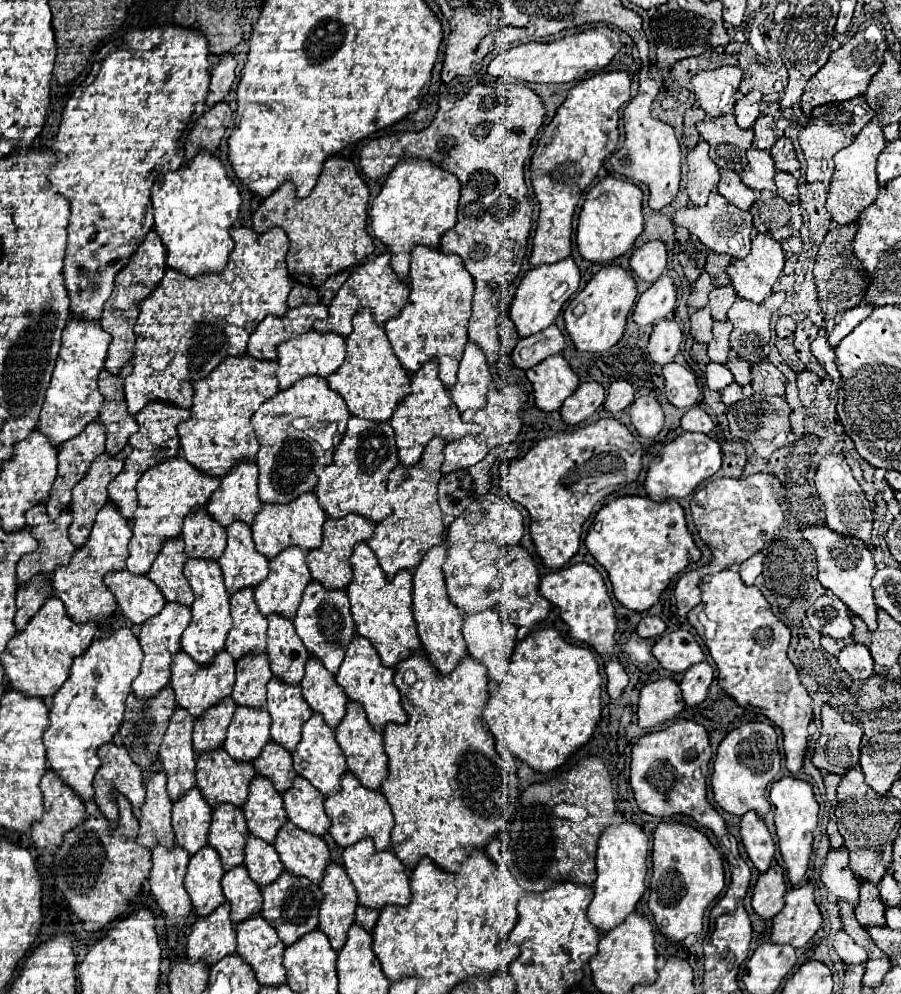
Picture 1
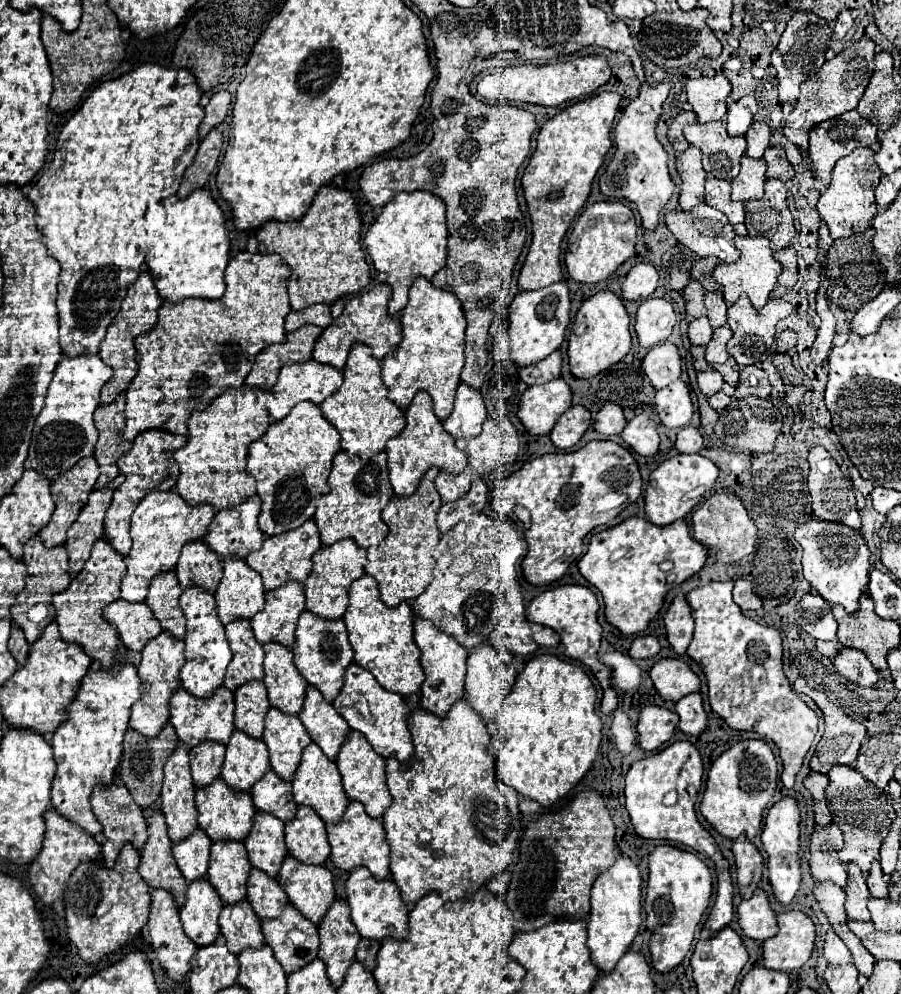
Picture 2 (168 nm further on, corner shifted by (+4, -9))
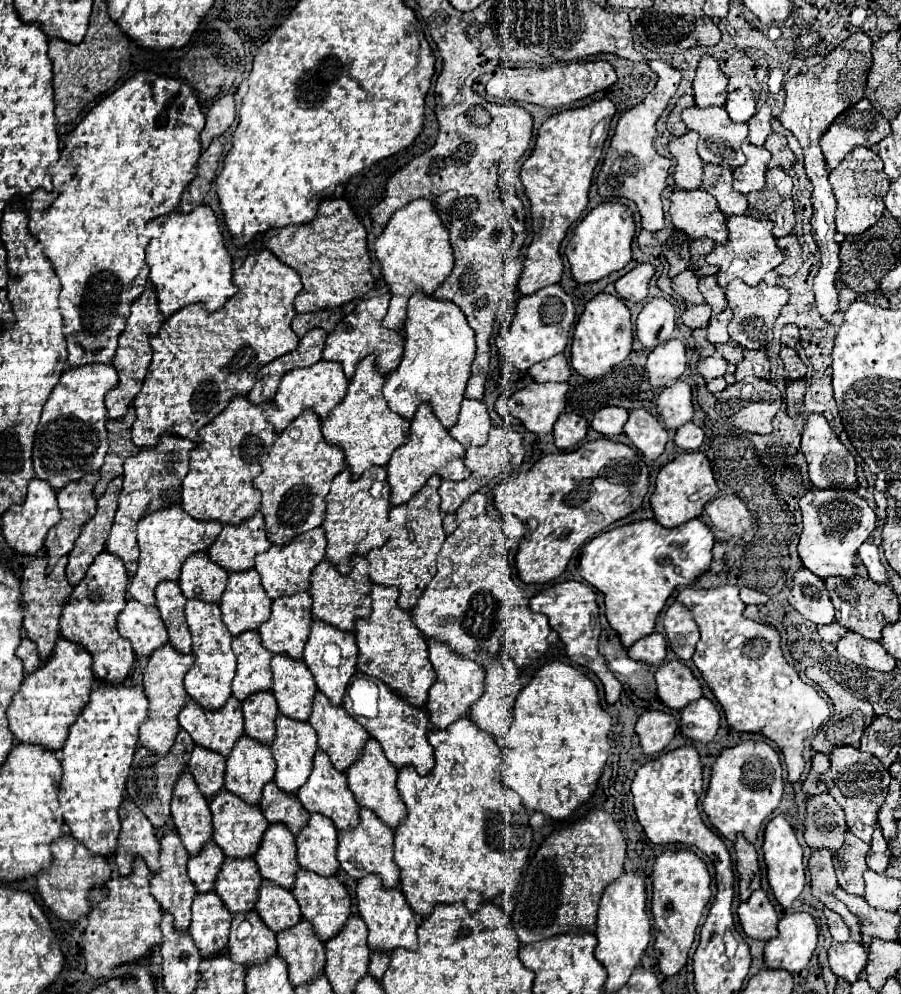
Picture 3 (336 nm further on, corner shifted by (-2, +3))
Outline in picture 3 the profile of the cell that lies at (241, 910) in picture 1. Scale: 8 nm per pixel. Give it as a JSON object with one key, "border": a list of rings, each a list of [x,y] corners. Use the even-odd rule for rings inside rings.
{"border":[[[247,912],[247,916],[233,916],[227,954],[245,968],[263,964],[277,954],[275,934],[263,924],[257,912]]]}

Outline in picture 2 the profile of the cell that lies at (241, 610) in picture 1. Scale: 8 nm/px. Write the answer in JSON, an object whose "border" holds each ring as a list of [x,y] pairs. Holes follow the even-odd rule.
{"border":[[[233,620],[225,626],[233,658],[227,666],[225,686],[239,688],[249,680],[263,678],[263,646],[253,636],[249,620]]]}

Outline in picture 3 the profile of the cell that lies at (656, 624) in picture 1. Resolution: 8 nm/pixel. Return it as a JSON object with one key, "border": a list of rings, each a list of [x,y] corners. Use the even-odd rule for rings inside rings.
{"border":[[[651,634],[643,640],[637,640],[637,644],[629,648],[629,656],[633,660],[645,662],[651,666],[659,666],[665,660],[665,652],[667,652],[667,642],[661,634]]]}

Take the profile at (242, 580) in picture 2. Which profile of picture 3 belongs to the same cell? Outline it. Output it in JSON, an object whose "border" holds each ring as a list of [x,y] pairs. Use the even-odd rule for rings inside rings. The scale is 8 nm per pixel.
{"border":[[[255,570],[229,574],[219,608],[223,612],[223,622],[233,638],[247,630],[259,630],[259,626],[271,616],[271,600],[267,600]]]}

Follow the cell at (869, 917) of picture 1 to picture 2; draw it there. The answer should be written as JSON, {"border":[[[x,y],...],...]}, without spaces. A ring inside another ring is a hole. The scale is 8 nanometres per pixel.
{"border":[[[849,864],[845,894],[847,894],[847,900],[845,900],[847,916],[849,916],[851,920],[871,920],[871,912],[869,912],[869,908],[867,908],[869,890],[867,890],[863,872],[857,870],[855,864]]]}

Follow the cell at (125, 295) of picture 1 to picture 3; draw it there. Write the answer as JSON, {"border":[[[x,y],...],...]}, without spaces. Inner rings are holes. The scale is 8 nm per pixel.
{"border":[[[149,284],[143,292],[143,296],[139,300],[135,300],[135,304],[131,306],[131,316],[127,320],[127,328],[123,332],[123,336],[119,338],[119,348],[115,352],[113,358],[113,366],[119,374],[119,386],[113,388],[111,392],[107,392],[105,396],[105,406],[107,406],[107,416],[111,420],[119,420],[121,416],[127,414],[127,408],[131,406],[135,394],[141,390],[141,384],[145,380],[149,362],[151,362],[151,346],[149,346],[149,336],[153,336],[161,326],[163,326],[165,318],[159,312],[159,304],[157,304],[157,296],[155,296],[155,288],[153,284]]]}

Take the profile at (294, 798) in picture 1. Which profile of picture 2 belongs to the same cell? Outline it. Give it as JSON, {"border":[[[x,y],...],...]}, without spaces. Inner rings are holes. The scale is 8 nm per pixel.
{"border":[[[297,806],[293,820],[285,822],[285,842],[287,850],[293,852],[301,862],[325,864],[329,856],[329,842],[325,832],[325,822],[309,806]]]}

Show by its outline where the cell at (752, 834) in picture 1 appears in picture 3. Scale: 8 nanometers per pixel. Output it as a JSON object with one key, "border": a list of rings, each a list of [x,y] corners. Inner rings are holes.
{"border":[[[737,836],[735,854],[737,854],[735,866],[739,872],[739,898],[741,902],[747,902],[749,896],[759,888],[759,880],[761,880],[757,852],[755,846],[747,846],[747,840],[743,836]]]}

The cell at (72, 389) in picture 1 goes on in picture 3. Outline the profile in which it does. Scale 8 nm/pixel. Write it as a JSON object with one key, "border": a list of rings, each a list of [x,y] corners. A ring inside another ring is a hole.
{"border":[[[89,364],[63,372],[59,384],[53,388],[43,406],[41,422],[35,434],[35,478],[49,482],[49,486],[59,492],[69,482],[79,482],[87,472],[97,472],[103,466],[103,458],[109,450],[103,398],[117,384],[117,372],[111,364]]]}

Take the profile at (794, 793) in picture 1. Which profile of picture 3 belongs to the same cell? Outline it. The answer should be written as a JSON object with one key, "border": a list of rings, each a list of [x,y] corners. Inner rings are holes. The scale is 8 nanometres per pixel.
{"border":[[[783,814],[775,816],[767,828],[765,828],[765,840],[763,840],[763,860],[767,866],[767,880],[771,886],[771,892],[775,900],[781,904],[783,910],[789,910],[791,904],[799,898],[803,884],[805,884],[805,868],[803,868],[803,850],[797,842],[795,830],[785,820]]]}

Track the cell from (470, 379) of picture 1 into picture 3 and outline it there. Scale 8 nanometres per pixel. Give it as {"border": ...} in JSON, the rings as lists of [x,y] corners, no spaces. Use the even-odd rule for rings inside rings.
{"border":[[[465,398],[461,404],[459,420],[449,430],[449,434],[465,448],[471,448],[471,446],[483,446],[487,442],[489,428],[491,428],[491,420],[487,414],[487,406],[479,400]]]}

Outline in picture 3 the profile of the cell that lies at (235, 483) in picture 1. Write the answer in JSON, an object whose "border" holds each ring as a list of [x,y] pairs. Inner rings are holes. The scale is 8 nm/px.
{"border":[[[257,512],[241,526],[223,526],[219,538],[209,548],[209,558],[227,572],[247,572],[259,552],[267,552],[271,542],[263,528],[263,514]]]}

